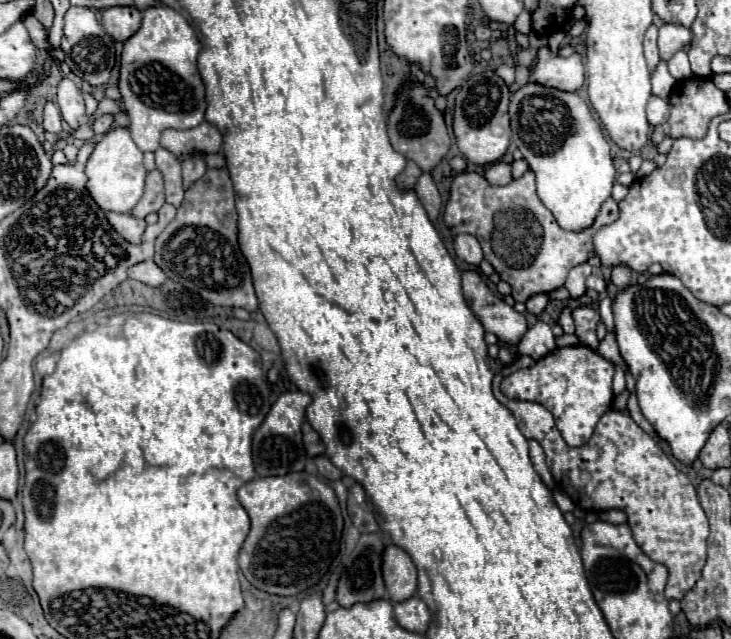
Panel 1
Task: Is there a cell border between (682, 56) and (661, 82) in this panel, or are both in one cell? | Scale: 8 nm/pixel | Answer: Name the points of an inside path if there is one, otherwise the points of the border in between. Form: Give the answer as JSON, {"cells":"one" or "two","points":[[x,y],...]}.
{"cells":"two","points":[[666,61],[671,76],[673,76],[673,78],[675,78],[677,82]]}

